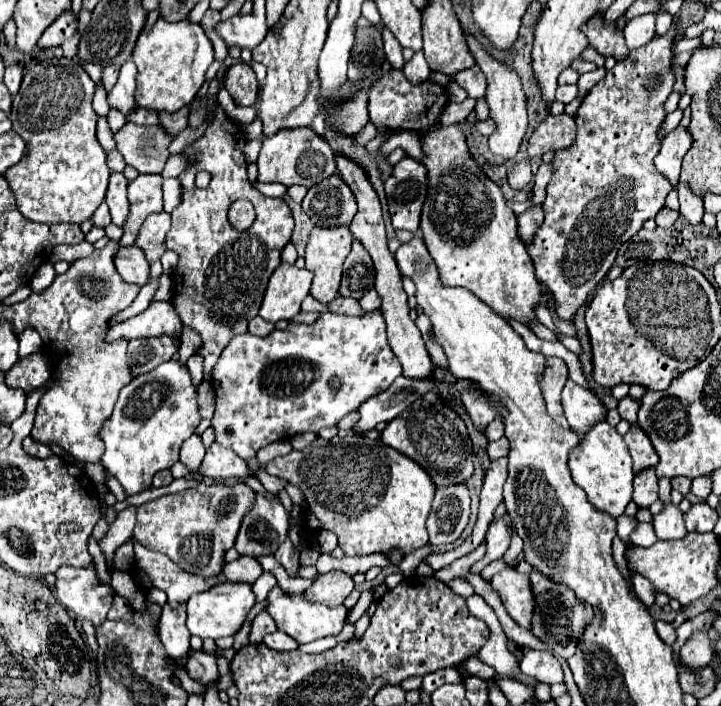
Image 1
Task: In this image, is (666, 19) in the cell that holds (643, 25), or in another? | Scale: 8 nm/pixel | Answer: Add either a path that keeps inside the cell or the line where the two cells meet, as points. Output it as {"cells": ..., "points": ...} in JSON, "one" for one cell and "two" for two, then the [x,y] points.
{"cells":"two","points":[[657,13],[657,18],[655,21],[655,29],[657,30],[657,36]]}

